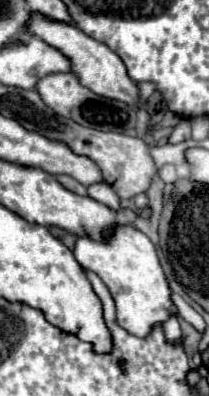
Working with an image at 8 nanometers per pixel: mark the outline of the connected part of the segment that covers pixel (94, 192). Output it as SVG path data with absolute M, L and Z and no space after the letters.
M94 183L94 185L88 185L88 195L104 205L108 205L110 209L120 209L120 199L118 195L110 189L110 185L106 183Z

